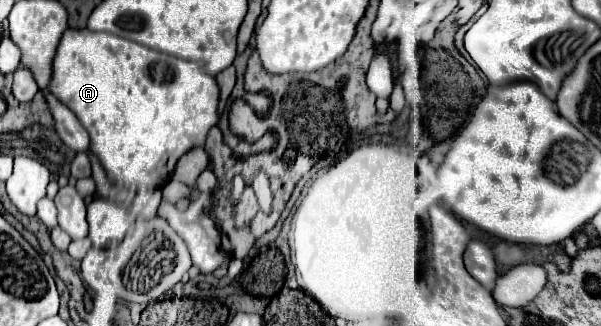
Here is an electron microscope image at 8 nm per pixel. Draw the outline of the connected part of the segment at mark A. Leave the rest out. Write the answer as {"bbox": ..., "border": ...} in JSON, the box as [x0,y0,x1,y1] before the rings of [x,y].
{"bbox":[49,28,219,188],"border":[[[67,28],[63,32],[53,58],[49,92],[75,112],[81,126],[87,128],[91,152],[99,156],[109,180],[125,188],[157,188],[157,184],[169,180],[177,160],[193,146],[203,146],[209,128],[219,120],[219,88],[215,78],[203,72],[201,64],[173,58],[111,32],[91,32],[89,28]]]}

